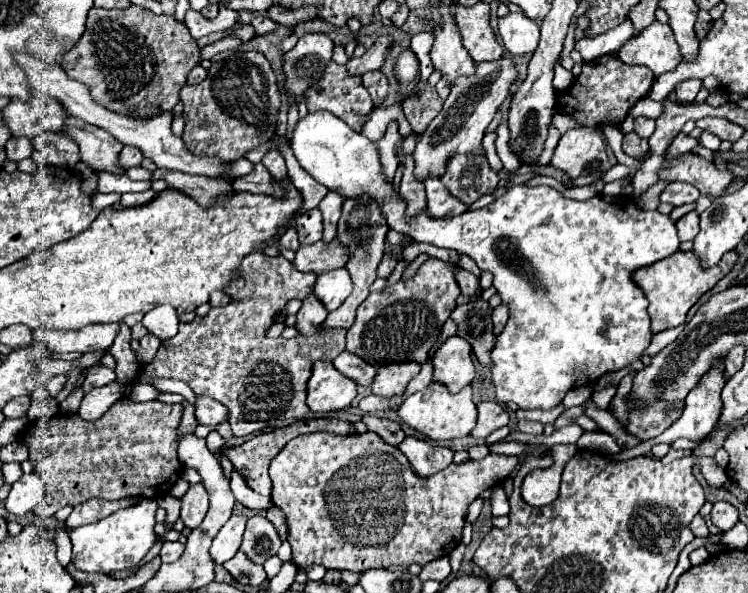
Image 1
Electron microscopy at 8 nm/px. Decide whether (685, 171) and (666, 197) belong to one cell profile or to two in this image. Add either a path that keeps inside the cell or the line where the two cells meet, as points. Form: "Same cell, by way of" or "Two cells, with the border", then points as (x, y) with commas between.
Two cells, with the border (669, 182), (683, 181), (686, 183), (691, 183), (692, 185), (694, 185), (694, 187), (698, 188), (698, 191), (701, 194)

